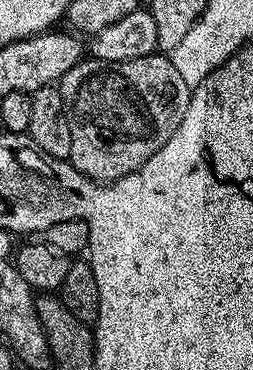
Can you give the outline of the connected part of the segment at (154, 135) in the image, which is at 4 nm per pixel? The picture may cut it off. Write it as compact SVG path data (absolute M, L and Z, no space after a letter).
M159 51L128 61L84 59L60 79L57 88L65 103L69 131L73 135L71 165L100 183L110 183L137 171L169 143L169 135L173 135L173 131L181 127L181 119L185 119L192 90L192 86L181 79L177 67L173 67L170 56Z

